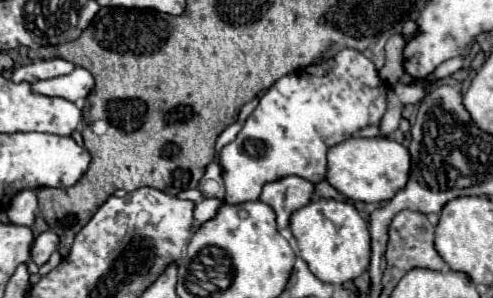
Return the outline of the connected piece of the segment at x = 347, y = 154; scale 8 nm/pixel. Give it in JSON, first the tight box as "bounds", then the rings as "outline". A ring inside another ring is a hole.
{"bounds":[326,137,410,203],"outline":[[[350,137],[328,151],[328,171],[326,181],[342,193],[350,201],[364,201],[364,203],[382,203],[394,197],[400,191],[410,173],[410,153],[404,145],[388,139],[388,137],[374,137],[374,139],[356,139]]]}

